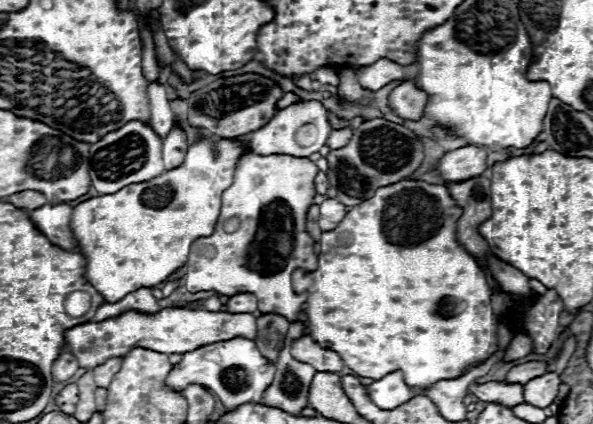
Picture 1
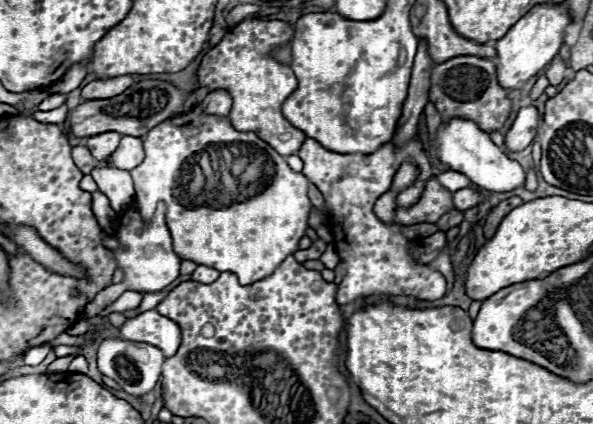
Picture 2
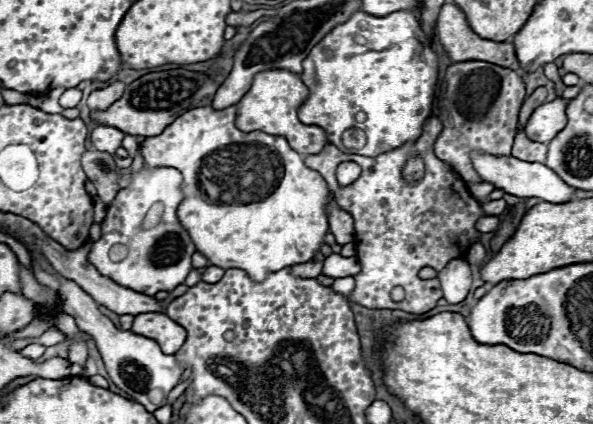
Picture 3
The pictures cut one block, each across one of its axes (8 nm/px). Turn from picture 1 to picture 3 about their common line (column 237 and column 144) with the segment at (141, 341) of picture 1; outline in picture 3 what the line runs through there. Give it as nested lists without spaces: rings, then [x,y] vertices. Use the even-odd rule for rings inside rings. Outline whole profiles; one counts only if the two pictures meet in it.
[[[162,312],[138,314],[134,318],[132,332],[138,336],[156,340],[164,354],[176,354],[186,340],[186,330]]]

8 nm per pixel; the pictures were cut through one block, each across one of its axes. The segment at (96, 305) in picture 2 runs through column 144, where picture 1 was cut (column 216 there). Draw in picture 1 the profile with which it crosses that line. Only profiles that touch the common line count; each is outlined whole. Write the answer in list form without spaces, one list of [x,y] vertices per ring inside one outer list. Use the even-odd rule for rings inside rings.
[[[248,152],[234,172],[234,182],[222,194],[222,208],[216,222],[216,228],[210,236],[202,236],[194,240],[190,248],[190,256],[186,262],[186,288],[188,292],[214,290],[218,294],[234,296],[250,292],[258,298],[258,310],[262,314],[280,314],[290,322],[298,320],[298,310],[308,300],[308,294],[298,294],[292,288],[292,272],[302,268],[304,272],[316,270],[316,250],[314,240],[306,230],[306,212],[314,204],[316,188],[314,178],[318,174],[318,166],[310,158],[296,158],[288,154],[270,154],[260,156]],[[230,216],[240,218],[240,228],[232,234],[224,232],[222,222]]]

